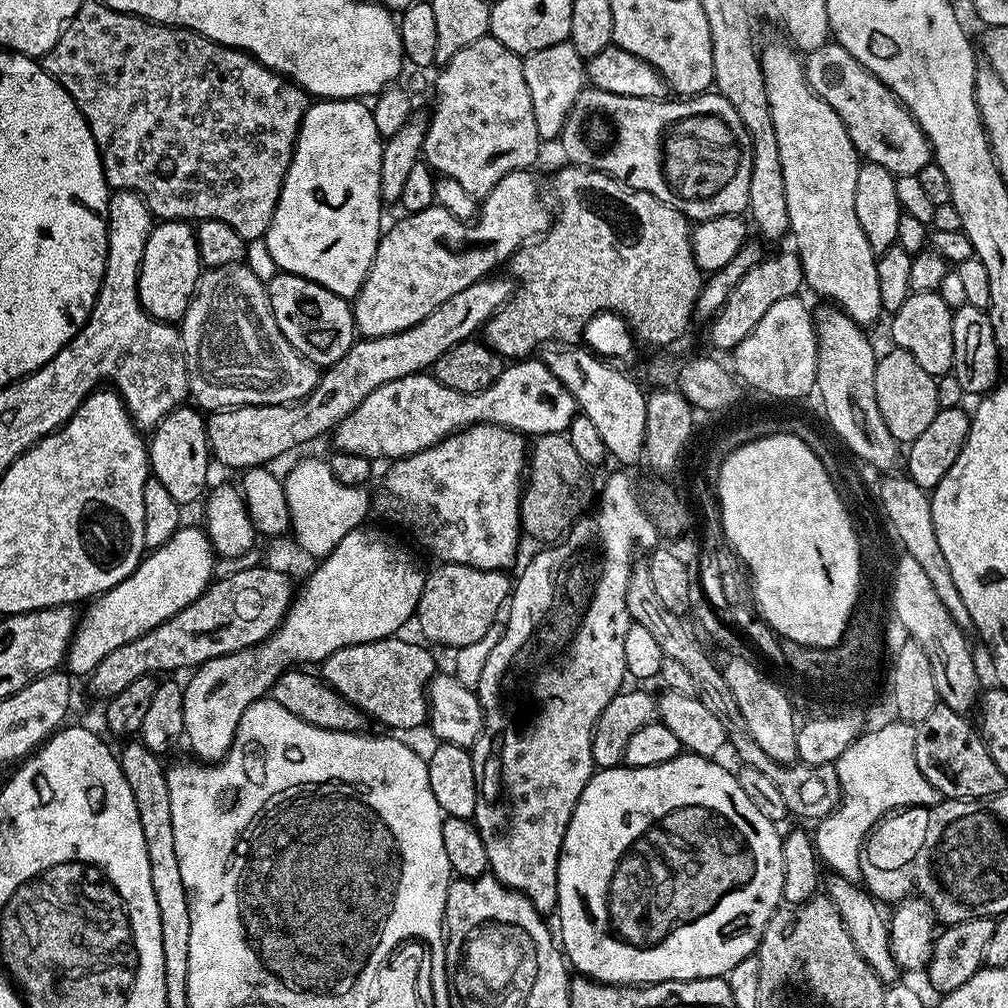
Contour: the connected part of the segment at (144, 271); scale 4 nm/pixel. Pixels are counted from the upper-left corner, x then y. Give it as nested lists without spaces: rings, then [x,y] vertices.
[[[162,220],[153,227],[150,238],[146,238],[146,250],[142,250],[142,262],[138,274],[138,294],[142,306],[155,320],[179,322],[184,319],[200,280],[202,265],[198,254],[195,227],[186,220]]]

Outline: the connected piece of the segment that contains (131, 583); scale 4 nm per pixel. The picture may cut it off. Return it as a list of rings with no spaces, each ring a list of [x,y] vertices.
[[[181,526],[161,548],[153,548],[121,584],[103,593],[88,613],[79,617],[76,635],[68,647],[66,668],[73,677],[87,677],[118,646],[134,642],[142,634],[154,630],[190,602],[194,602],[213,583],[217,555],[203,527]]]

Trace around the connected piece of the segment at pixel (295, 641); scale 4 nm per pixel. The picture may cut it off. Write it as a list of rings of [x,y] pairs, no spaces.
[[[361,526],[350,530],[350,534],[346,534],[346,538],[342,538],[342,542],[338,542],[336,549],[326,557],[319,561],[320,564],[312,572],[312,577],[305,582],[304,585],[299,585],[298,591],[295,593],[292,605],[288,607],[288,612],[284,616],[283,622],[279,628],[268,637],[262,644],[256,644],[252,648],[246,650],[238,650],[234,654],[226,654],[222,658],[214,658],[210,662],[200,665],[191,673],[192,676],[183,685],[184,689],[184,734],[190,741],[192,739],[192,752],[197,761],[200,762],[219,762],[223,760],[225,754],[230,750],[230,746],[234,742],[234,734],[238,730],[238,722],[242,718],[242,714],[253,704],[255,700],[263,700],[271,693],[275,682],[283,673],[291,669],[293,665],[308,666],[304,664],[319,665],[330,654],[334,654],[334,650],[342,650],[346,646],[354,646],[355,644],[365,644],[366,642],[374,642],[375,640],[386,640],[397,635],[396,632],[403,626],[407,620],[411,621],[416,614],[416,607],[422,598],[422,590],[424,589],[425,569],[420,569],[420,564],[416,561],[416,556],[412,552],[407,552],[406,549],[400,548],[400,544],[396,540],[387,540],[380,532],[375,532],[369,526]]]

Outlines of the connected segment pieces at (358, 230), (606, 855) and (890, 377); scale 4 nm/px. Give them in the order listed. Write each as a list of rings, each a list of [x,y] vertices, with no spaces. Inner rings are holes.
[[[357,98],[343,102],[309,103],[306,114],[300,123],[300,133],[296,136],[296,146],[292,149],[292,161],[290,162],[288,173],[284,179],[284,185],[280,191],[278,206],[274,210],[274,218],[270,222],[268,232],[262,237],[280,272],[289,272],[295,276],[306,278],[315,284],[321,284],[323,288],[330,290],[334,294],[338,294],[346,301],[351,301],[360,293],[360,285],[366,282],[368,271],[374,262],[376,247],[382,235],[382,227],[380,228],[380,208],[382,209],[382,201],[379,192],[379,172],[383,152],[384,145],[382,143],[382,137],[378,132],[378,128],[375,126],[372,109],[363,99]]]
[[[681,754],[658,766],[621,766],[593,771],[590,782],[586,782],[586,790],[582,790],[580,800],[574,806],[560,851],[558,898],[554,909],[555,915],[560,915],[558,940],[563,955],[579,975],[596,980],[599,984],[629,986],[657,984],[667,980],[701,980],[711,976],[724,978],[730,969],[742,962],[742,958],[753,955],[759,949],[760,939],[770,918],[782,904],[782,832],[776,829],[779,828],[777,821],[766,818],[766,814],[762,814],[762,810],[750,802],[746,790],[742,790],[737,773],[727,772],[716,763],[720,762],[706,756]]]
[[[892,346],[889,352],[879,357],[874,374],[874,394],[878,402],[878,410],[882,410],[882,422],[886,422],[886,430],[894,434],[901,445],[907,446],[918,438],[934,422],[934,414],[940,411],[937,377],[926,374],[918,362],[914,362],[914,354]]]

